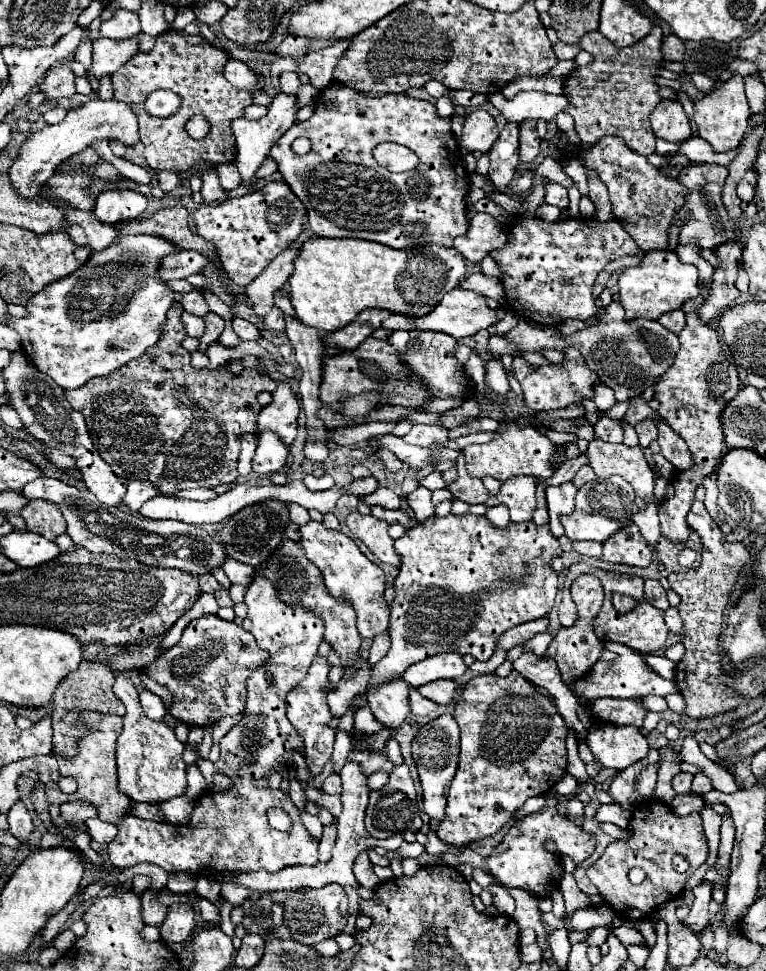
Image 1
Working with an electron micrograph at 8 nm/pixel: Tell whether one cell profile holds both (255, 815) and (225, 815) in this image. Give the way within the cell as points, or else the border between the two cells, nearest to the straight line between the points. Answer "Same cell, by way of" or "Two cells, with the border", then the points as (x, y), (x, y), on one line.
Same cell, by way of (240, 818)

